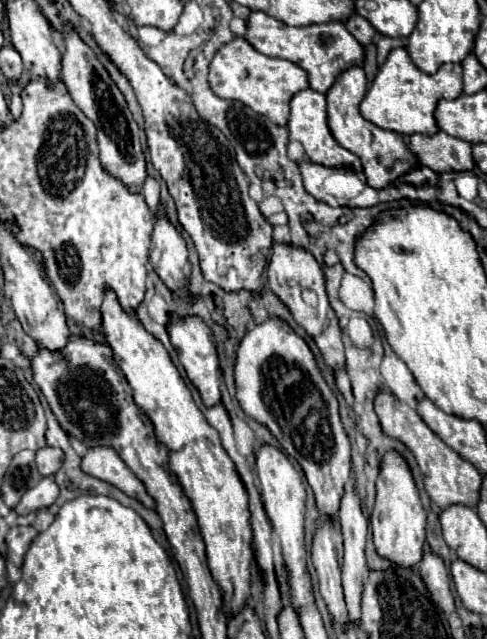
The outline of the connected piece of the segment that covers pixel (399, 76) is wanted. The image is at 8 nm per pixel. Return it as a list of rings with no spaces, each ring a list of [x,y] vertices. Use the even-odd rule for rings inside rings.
[[[394,49],[386,63],[380,67],[372,87],[368,89],[360,111],[370,123],[380,129],[388,129],[400,135],[434,135],[438,133],[438,123],[434,117],[436,105],[440,99],[456,99],[462,93],[462,67],[458,63],[446,63],[438,69],[438,73],[428,75],[422,73],[408,57],[406,49]]]

